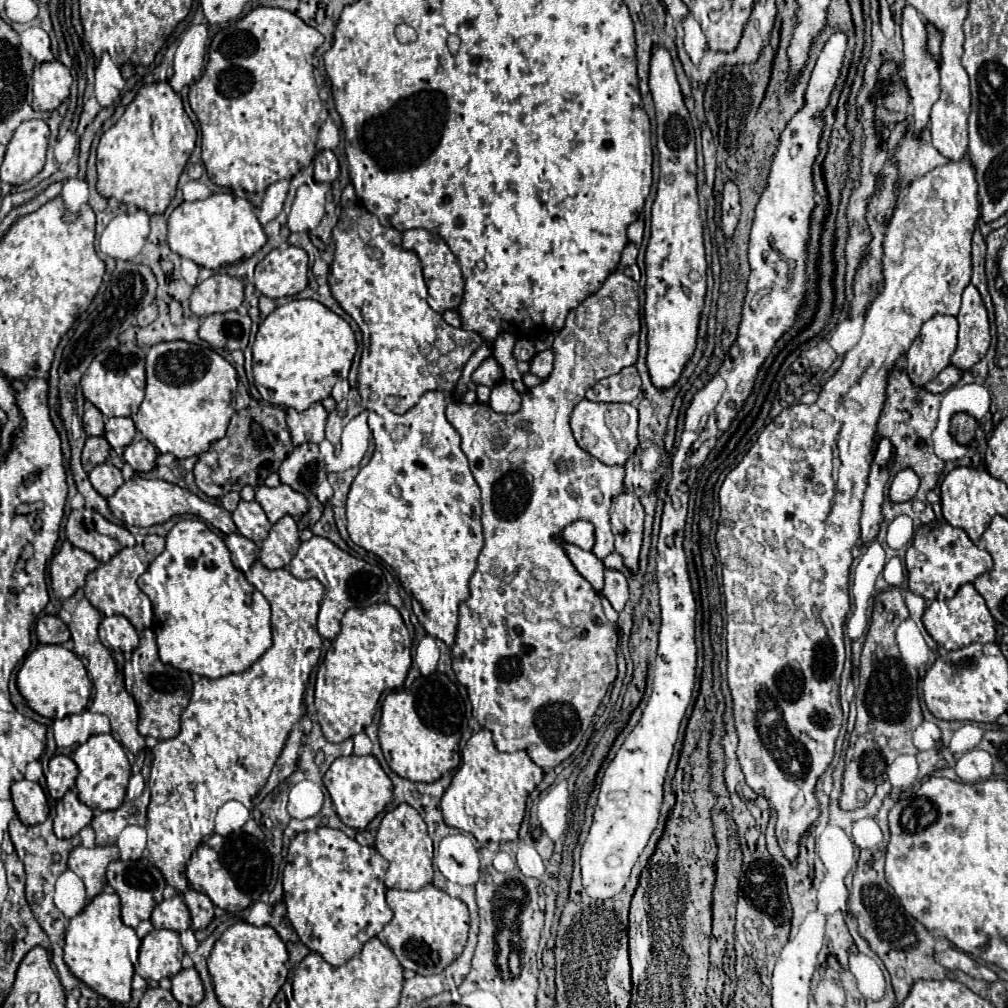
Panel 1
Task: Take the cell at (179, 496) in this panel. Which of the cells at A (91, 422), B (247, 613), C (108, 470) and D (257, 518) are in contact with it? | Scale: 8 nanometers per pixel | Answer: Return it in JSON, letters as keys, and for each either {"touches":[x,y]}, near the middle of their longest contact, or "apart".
{"A":"apart","B":{"touches":[208,524]},"C":{"touches":[115,489]},"D":{"touches":[233,521]}}

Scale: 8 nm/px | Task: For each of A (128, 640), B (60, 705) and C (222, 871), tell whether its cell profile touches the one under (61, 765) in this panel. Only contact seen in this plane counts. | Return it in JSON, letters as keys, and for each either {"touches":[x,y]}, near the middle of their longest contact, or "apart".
{"A":"apart","B":"apart","C":"apart"}

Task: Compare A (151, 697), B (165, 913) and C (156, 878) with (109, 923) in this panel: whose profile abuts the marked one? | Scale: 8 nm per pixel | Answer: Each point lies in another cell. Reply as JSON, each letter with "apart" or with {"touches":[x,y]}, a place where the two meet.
{"A":"apart","B":"apart","C":{"touches":[120,908]}}

